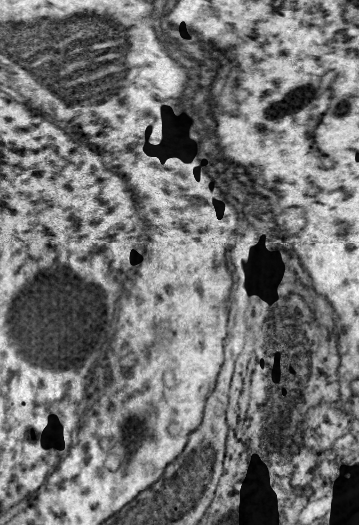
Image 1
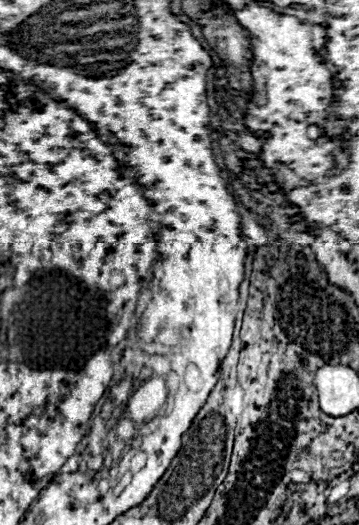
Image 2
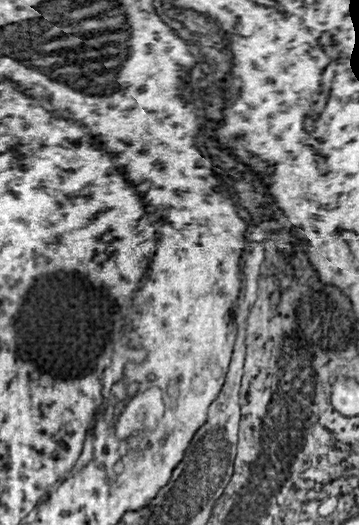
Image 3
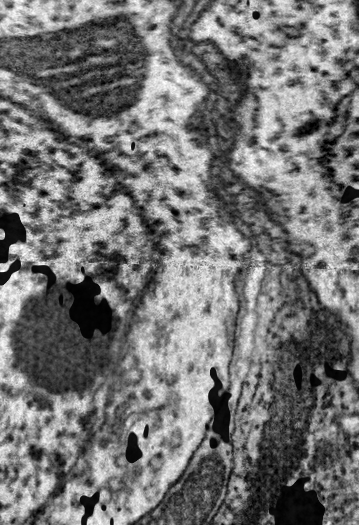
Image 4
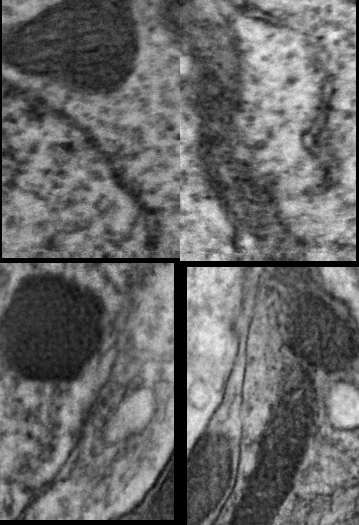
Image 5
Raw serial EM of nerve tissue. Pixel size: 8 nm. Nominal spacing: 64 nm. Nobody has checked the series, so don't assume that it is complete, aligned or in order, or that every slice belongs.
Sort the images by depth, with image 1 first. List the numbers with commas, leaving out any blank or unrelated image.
1, 4, 3, 5, 2

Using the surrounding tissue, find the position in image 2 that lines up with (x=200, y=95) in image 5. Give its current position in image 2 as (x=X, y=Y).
(x=207, y=84)

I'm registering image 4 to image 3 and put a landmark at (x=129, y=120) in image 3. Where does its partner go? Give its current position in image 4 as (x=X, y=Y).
(x=134, y=137)

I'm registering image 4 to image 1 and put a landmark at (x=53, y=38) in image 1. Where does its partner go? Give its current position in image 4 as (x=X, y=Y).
(x=66, y=57)

